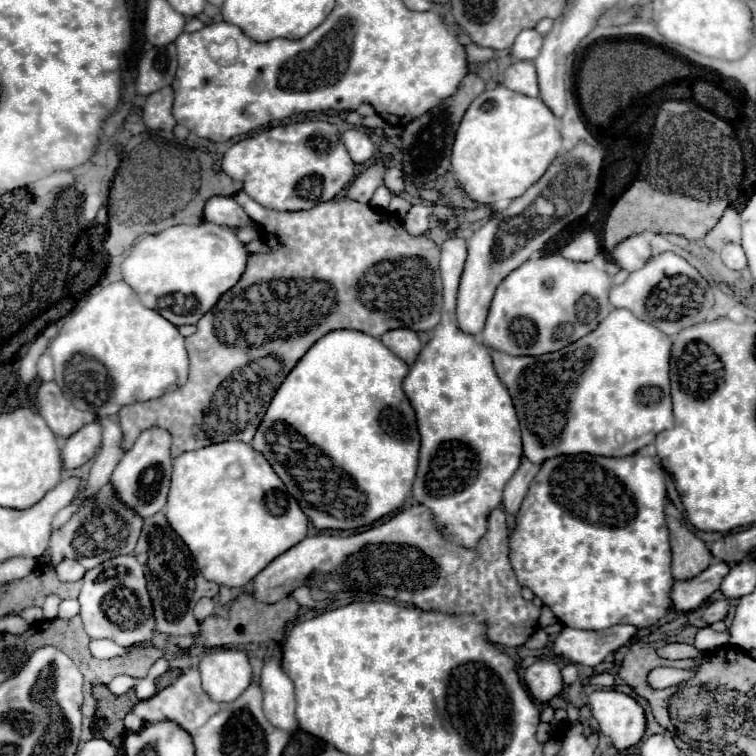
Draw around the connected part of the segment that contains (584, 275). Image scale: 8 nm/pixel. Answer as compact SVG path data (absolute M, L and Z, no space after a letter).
M559 254L531 258L497 286L479 342L511 356L557 352L593 332L613 310L609 304L609 290L611 278L591 262L573 262Z

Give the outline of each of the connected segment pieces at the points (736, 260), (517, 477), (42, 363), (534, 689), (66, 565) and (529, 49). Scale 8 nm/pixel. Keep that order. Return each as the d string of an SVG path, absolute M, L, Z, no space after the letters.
M727 244L727 246L721 250L721 260L723 260L725 266L729 266L731 270L743 270L743 268L747 266L743 248L737 246L737 244Z
M527 458L521 460L519 470L513 474L513 478L507 482L505 492L503 492L503 510L511 516L517 516L519 508L521 508L521 500L527 496L529 484L533 482L533 478L537 476L539 466L531 464Z
M43 354L39 358L39 378L41 380L51 380L53 378L53 362L49 354Z
M537 660L535 664L531 664L525 670L523 680L525 680L529 694L541 704L549 702L551 698L555 698L563 690L561 672L559 672L559 666L555 662Z
M63 560L59 566L55 566L55 572L57 572L59 580L63 580L63 582L75 582L75 580L83 578L85 568L79 562L75 562L75 560Z
M523 30L515 38L511 52L513 56L517 56L517 60L535 60L541 50L541 44L543 44L543 36L537 30Z

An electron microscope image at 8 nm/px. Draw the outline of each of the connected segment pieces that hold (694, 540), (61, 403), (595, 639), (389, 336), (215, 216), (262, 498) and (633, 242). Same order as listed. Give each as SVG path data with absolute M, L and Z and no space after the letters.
M673 506L667 508L667 526L673 536L671 552L673 552L673 578L675 580L691 580L701 574L713 560L709 548L703 540L699 540L691 530L687 530L685 520Z
M45 382L39 386L37 402L39 414L59 438L69 438L79 428L95 420L95 412L81 412L69 400L65 400L61 388L55 382Z
M617 624L607 630L577 630L563 626L553 642L553 652L557 656L565 656L573 664L597 666L605 660L607 654L625 646L637 628L629 624Z
M409 328L389 330L381 336L381 342L407 364L413 364L421 352L421 342L419 342L417 334Z
M213 196L205 204L205 220L227 228L241 228L249 216L231 196Z
M245 442L211 444L175 458L165 516L193 552L201 574L207 580L229 588L241 588L249 584L257 572L265 568L265 564L271 564L277 556L281 556L281 552L287 552L293 548L293 544L305 540L309 528L309 516L305 516L297 500L289 496L285 484L273 472L271 464L265 460L265 456L261 456L261 452Z
M643 234L619 242L613 250L613 260L627 272L643 268L651 256L651 244Z

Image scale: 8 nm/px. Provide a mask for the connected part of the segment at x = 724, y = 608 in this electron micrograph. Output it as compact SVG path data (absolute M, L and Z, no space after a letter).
M715 600L705 608L703 620L705 620L705 624L719 622L719 620L723 620L727 616L727 612L729 612L729 602L727 600Z

